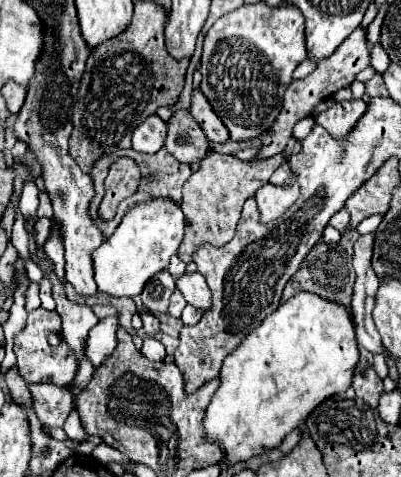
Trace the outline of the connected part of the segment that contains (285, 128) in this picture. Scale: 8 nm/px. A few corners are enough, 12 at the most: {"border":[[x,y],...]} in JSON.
{"border":[[365,29],[293,81],[269,131],[275,155],[297,121],[369,67]]}

